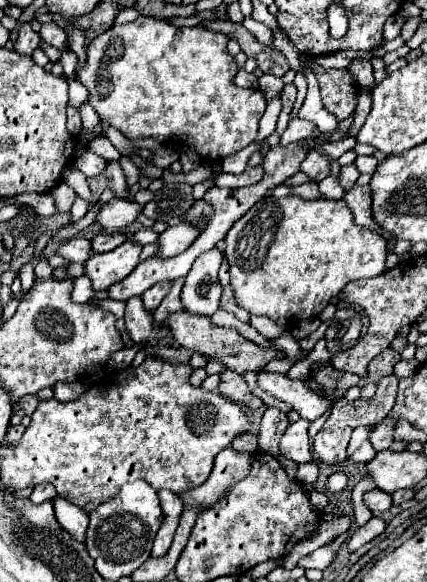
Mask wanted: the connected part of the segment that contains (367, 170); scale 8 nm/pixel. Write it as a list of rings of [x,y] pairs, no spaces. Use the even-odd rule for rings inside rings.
[[[358,156],[354,164],[358,166],[360,174],[374,174],[376,166],[378,166],[378,160],[374,156]]]

